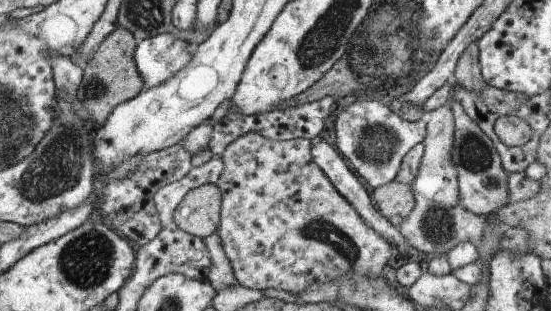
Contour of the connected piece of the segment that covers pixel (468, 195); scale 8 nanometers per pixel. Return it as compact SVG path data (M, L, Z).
M450 100L449 107L453 111L455 141L451 149L451 161L458 173L459 203L479 216L490 216L501 208L509 206L508 177L502 166L499 152L487 134L465 113L461 103Z

